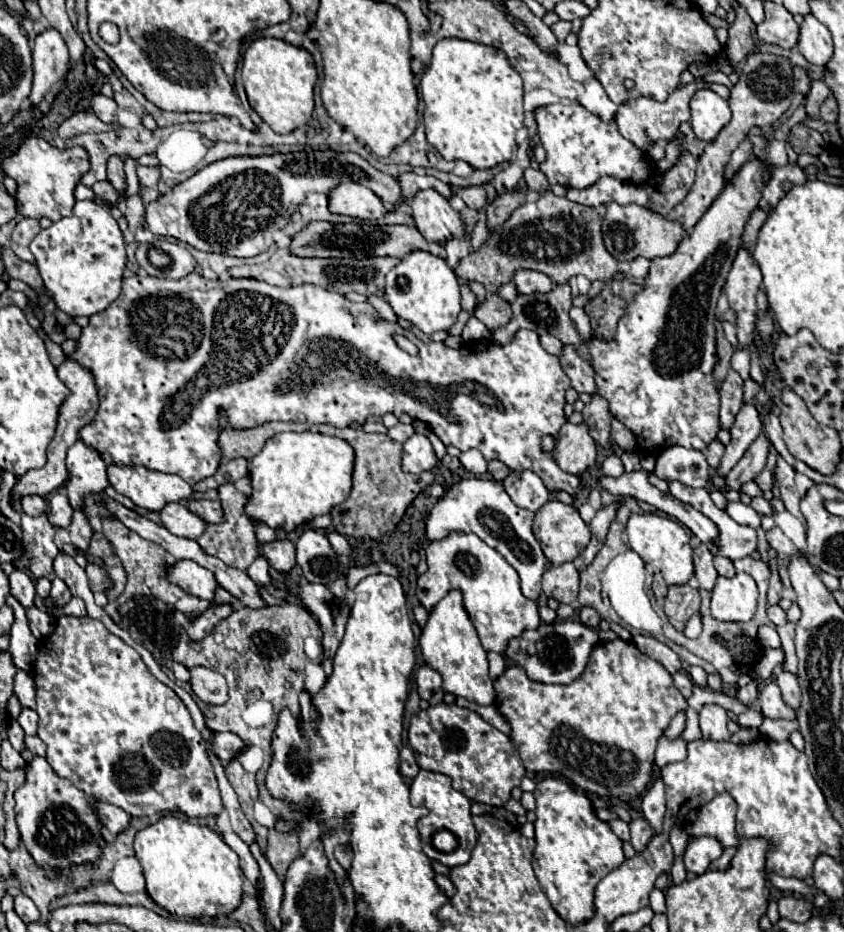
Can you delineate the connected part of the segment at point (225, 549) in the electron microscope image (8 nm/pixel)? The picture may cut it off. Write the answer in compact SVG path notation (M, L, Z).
M225 483L219 487L219 501L223 505L225 511L225 521L221 525L211 525L205 529L205 533L197 539L197 543L209 553L219 557L223 563L237 567L237 569L247 569L253 559L259 557L259 543L255 539L255 527L249 515L245 515L245 503L249 501L249 497L241 491L235 489L233 483Z

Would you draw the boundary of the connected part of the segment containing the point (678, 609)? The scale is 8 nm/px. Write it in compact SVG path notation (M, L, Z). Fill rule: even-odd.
M671 585L669 593L665 597L663 609L671 621L671 625L679 631L683 631L687 619L699 611L701 597L699 591L691 585Z

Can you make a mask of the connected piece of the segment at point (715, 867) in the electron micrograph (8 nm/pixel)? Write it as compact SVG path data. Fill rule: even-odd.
M725 847L725 851L723 851L723 855L719 857L719 859L715 859L711 865L709 865L709 869L711 871L721 871L721 869L727 869L729 867L729 861L731 861L731 857L735 855L735 847Z

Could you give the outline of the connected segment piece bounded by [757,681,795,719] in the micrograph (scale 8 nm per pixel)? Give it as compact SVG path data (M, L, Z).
M769 681L761 691L759 691L759 705L761 705L761 711L765 717L771 717L771 719L793 719L795 717L795 711L791 707L787 707L781 699L781 691L777 687L775 681Z

